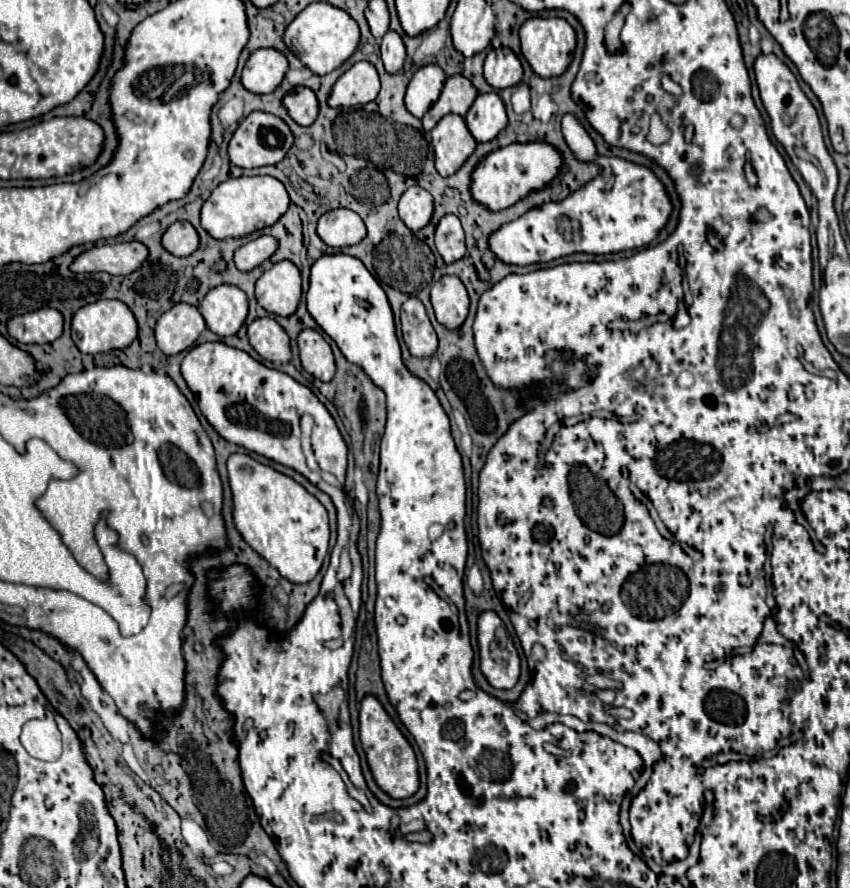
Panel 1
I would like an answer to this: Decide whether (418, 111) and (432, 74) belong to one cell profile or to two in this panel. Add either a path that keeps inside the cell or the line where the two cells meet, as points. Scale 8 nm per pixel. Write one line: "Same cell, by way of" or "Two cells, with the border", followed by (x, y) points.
Same cell, by way of (421, 90)

